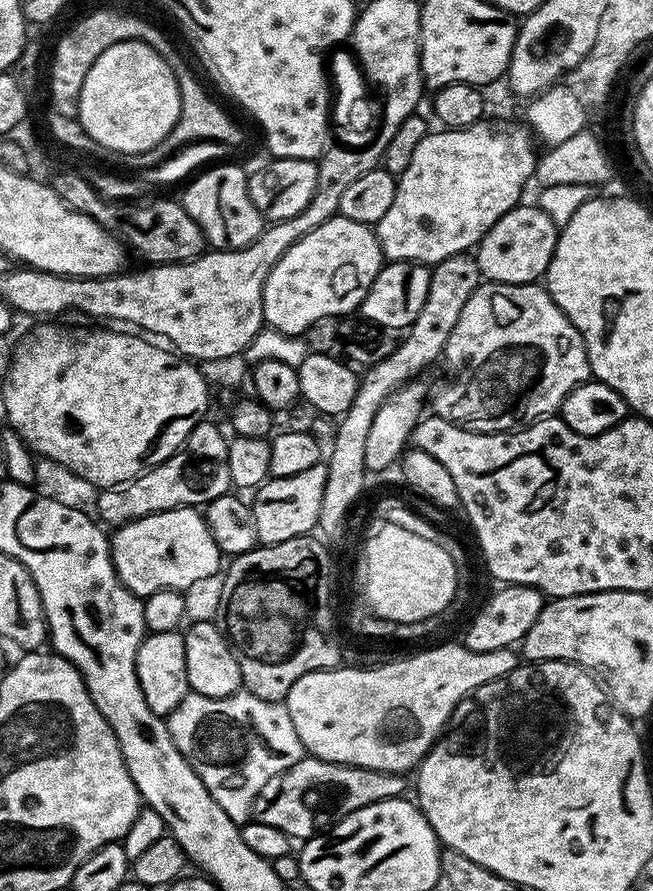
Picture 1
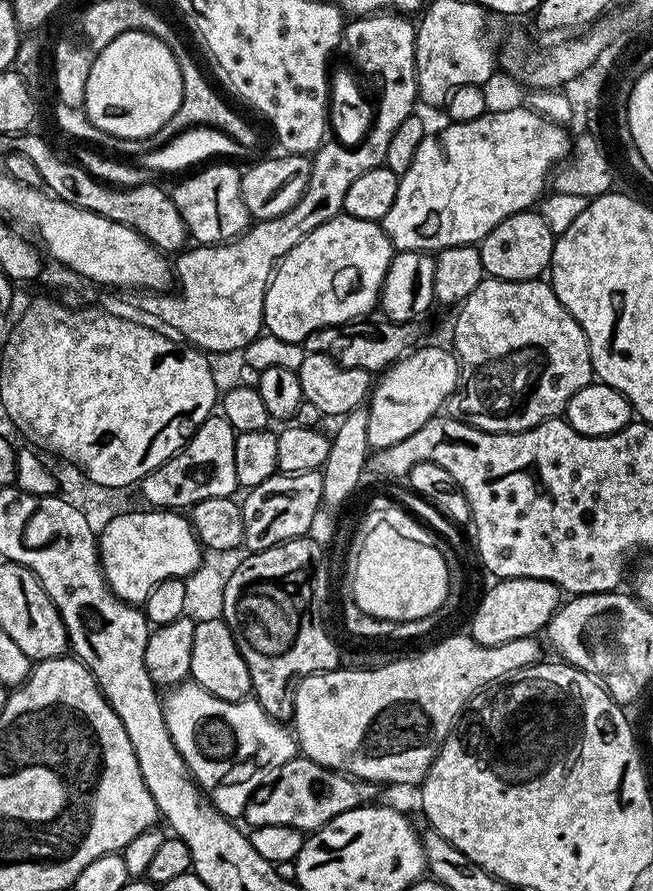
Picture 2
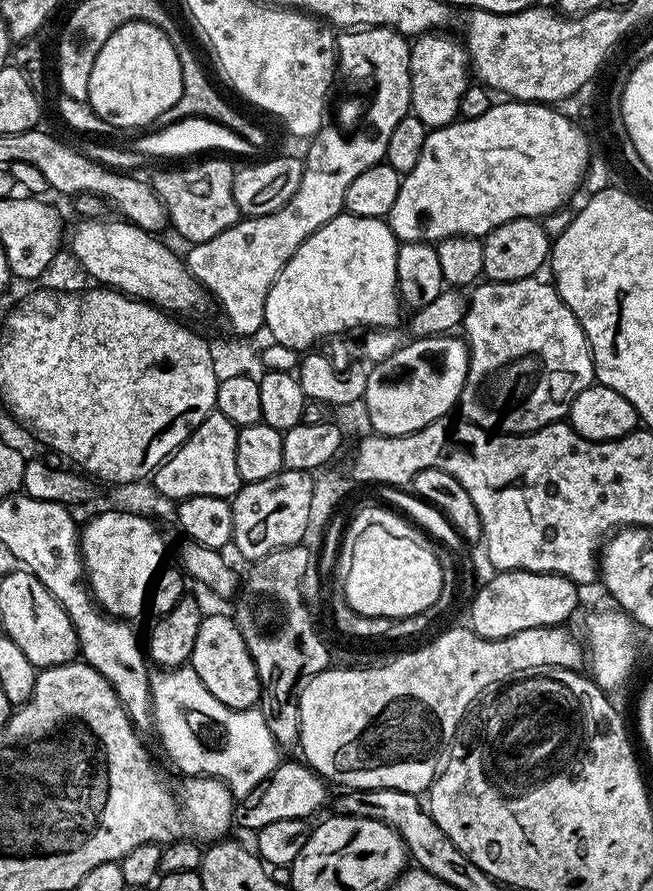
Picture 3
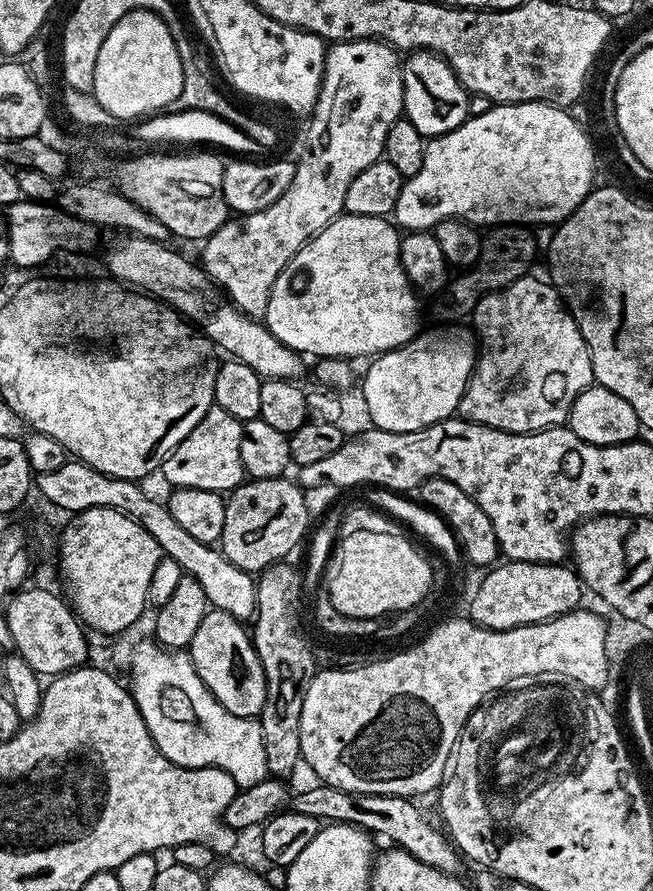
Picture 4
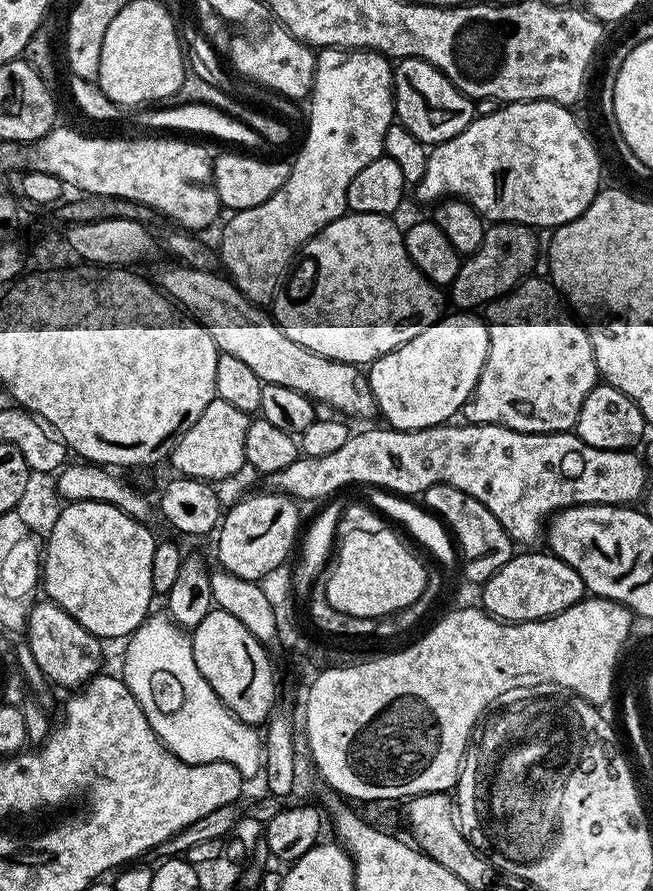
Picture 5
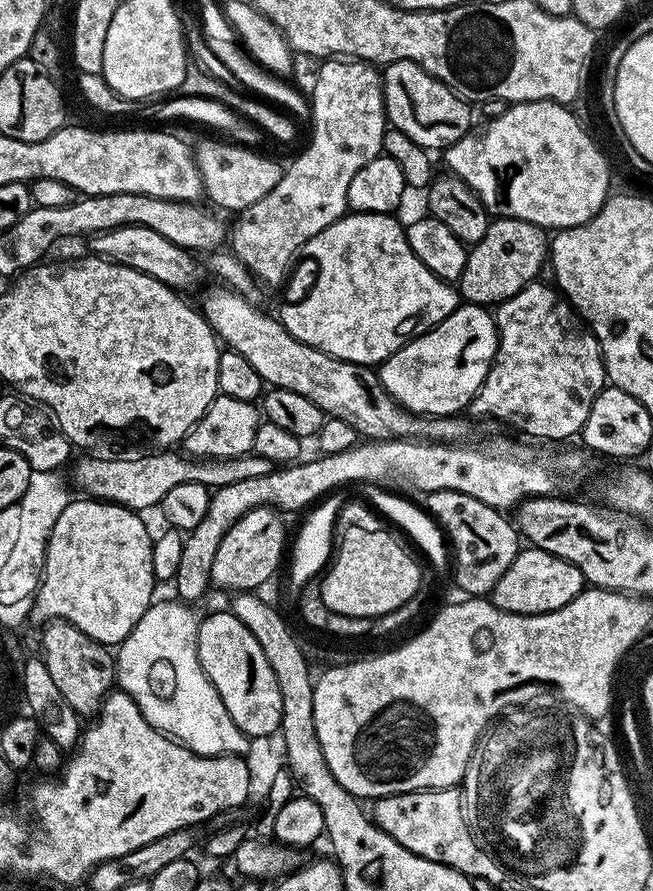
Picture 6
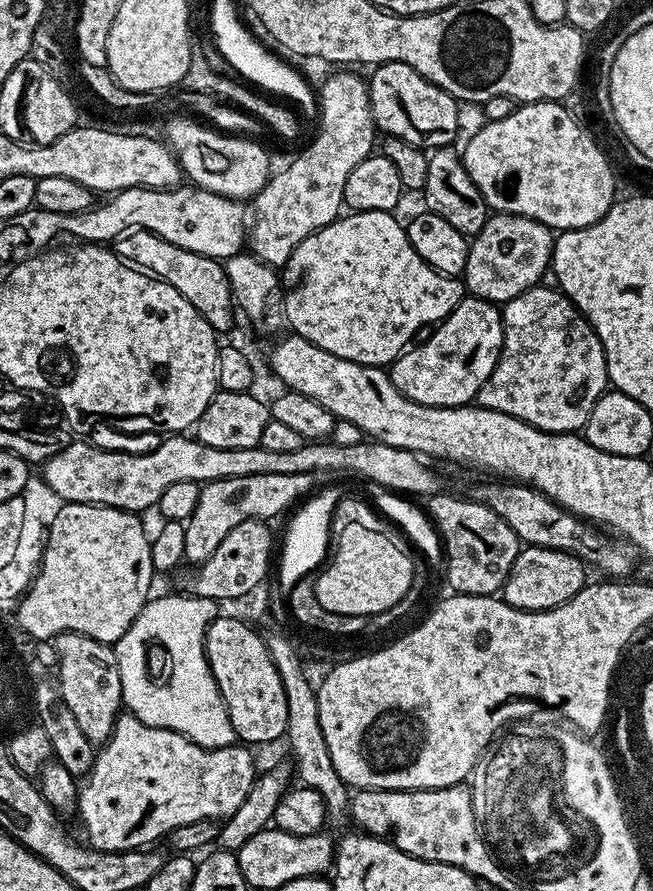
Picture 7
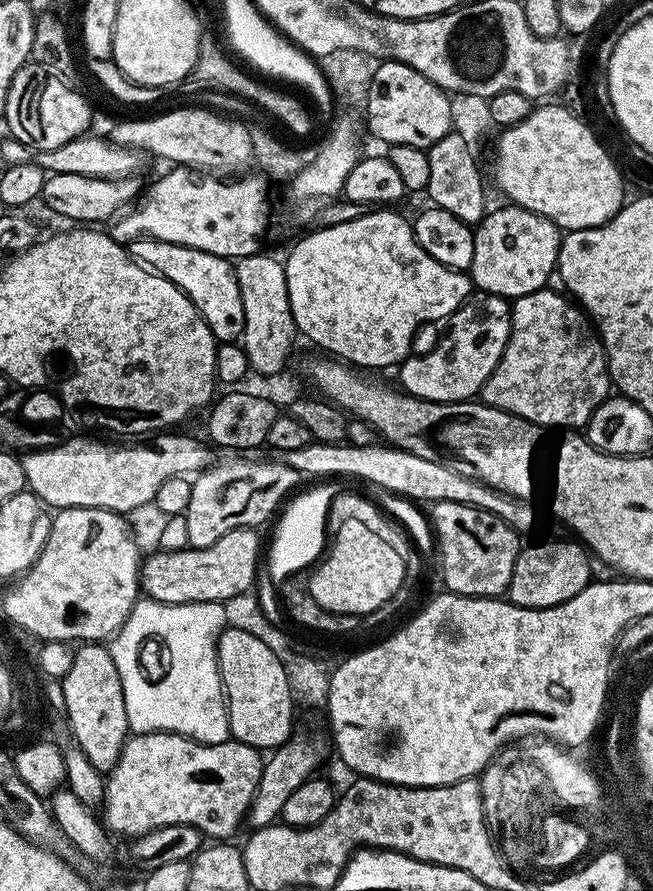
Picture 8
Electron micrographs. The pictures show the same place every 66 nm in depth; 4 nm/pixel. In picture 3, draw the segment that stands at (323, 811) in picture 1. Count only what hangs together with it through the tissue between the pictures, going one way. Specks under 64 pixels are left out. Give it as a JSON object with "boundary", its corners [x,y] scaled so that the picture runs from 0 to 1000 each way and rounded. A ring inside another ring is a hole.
{"boundary":[[[458,852],[440,853],[424,857],[423,863],[409,873],[395,878],[395,882],[389,882],[389,887],[383,887],[383,891],[360,903],[358,920],[366,928],[369,925],[374,929],[391,932],[413,923],[433,923],[436,918],[472,920],[496,901],[504,901],[504,881],[496,872],[479,866],[470,856]]]}

